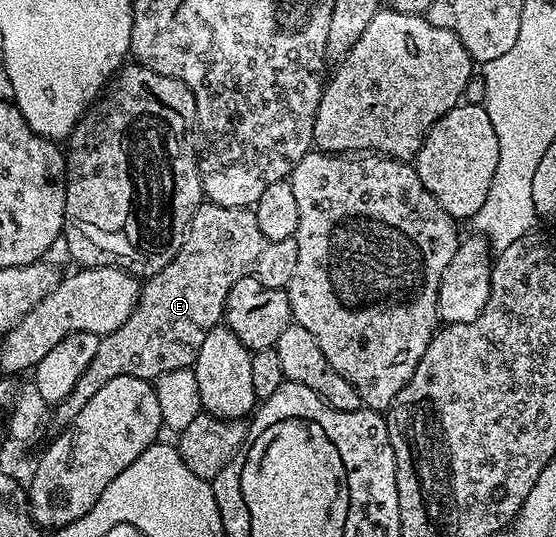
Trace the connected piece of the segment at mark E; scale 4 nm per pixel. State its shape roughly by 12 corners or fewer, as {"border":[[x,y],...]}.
{"border":[[204,201],[178,255],[53,408],[58,429],[112,377],[193,368],[244,277],[285,287],[296,241]]}

